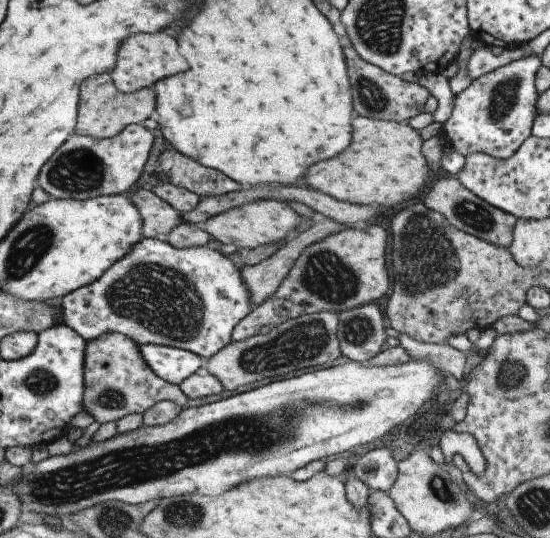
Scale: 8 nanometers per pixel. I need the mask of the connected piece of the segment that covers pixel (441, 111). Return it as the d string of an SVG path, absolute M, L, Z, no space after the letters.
M424 72L418 75L418 84L436 99L437 107L431 113L433 122L443 124L450 117L454 103L454 95L448 88L448 80L444 78L442 72Z

